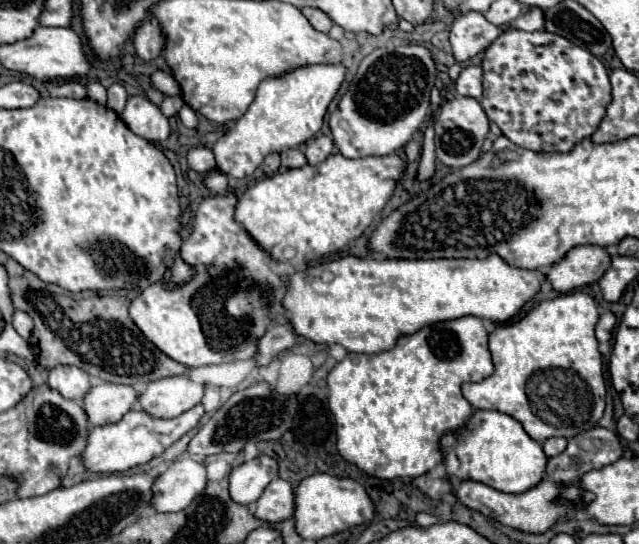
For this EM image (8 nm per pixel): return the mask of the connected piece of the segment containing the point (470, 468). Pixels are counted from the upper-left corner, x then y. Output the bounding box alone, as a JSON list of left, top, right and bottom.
[441,410,547,494]

